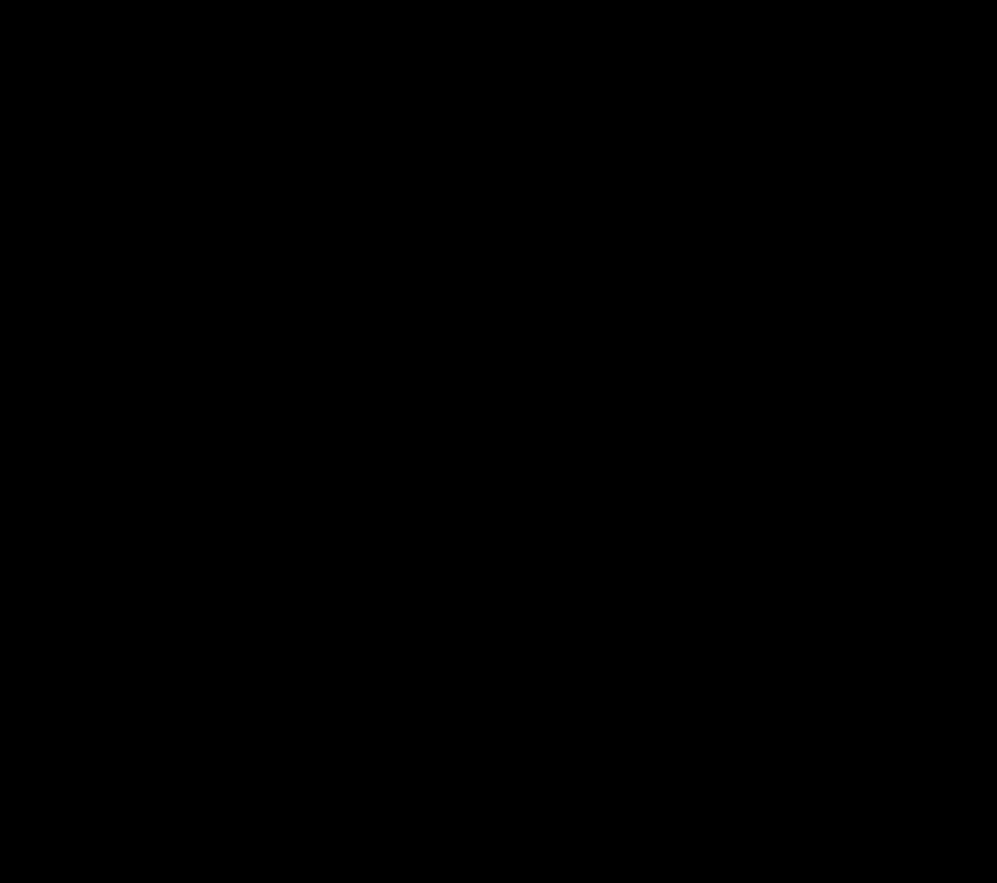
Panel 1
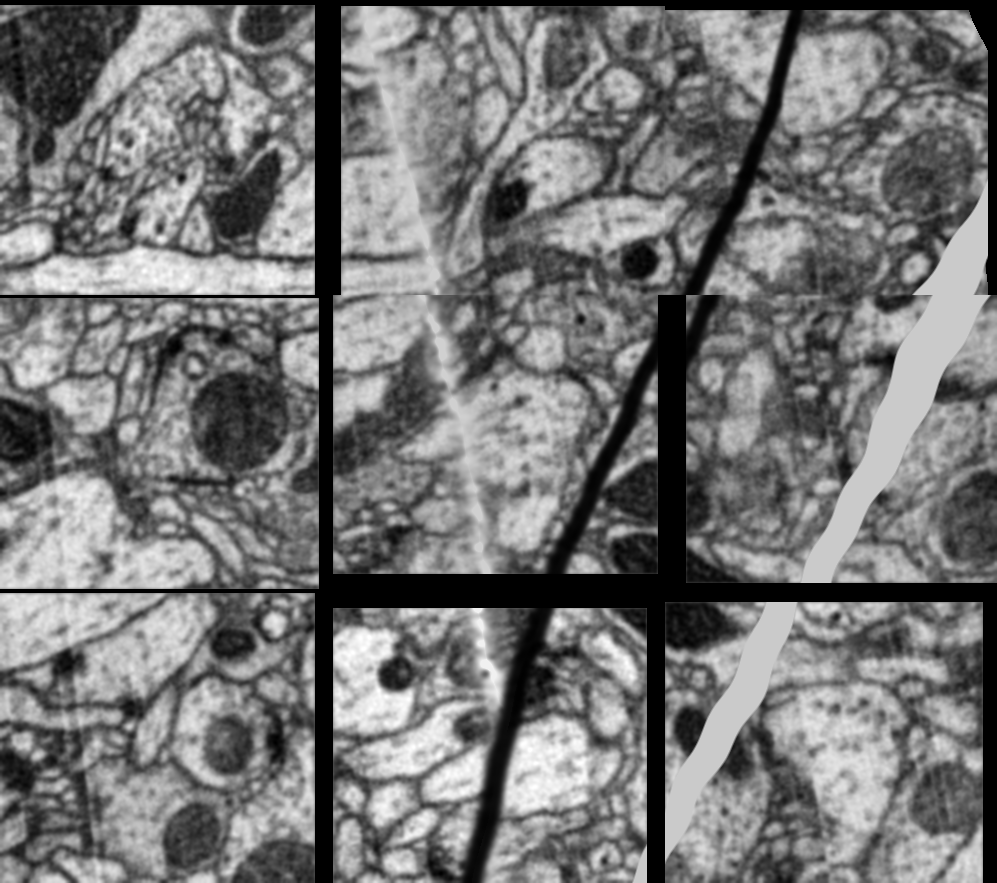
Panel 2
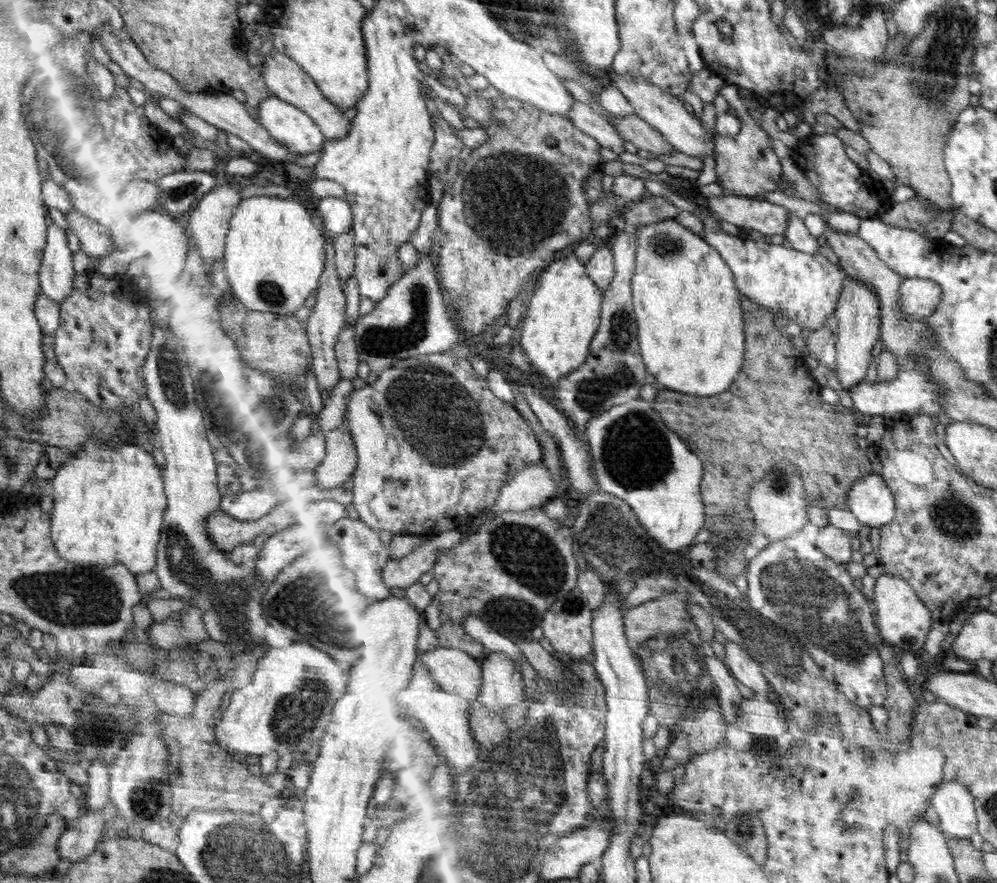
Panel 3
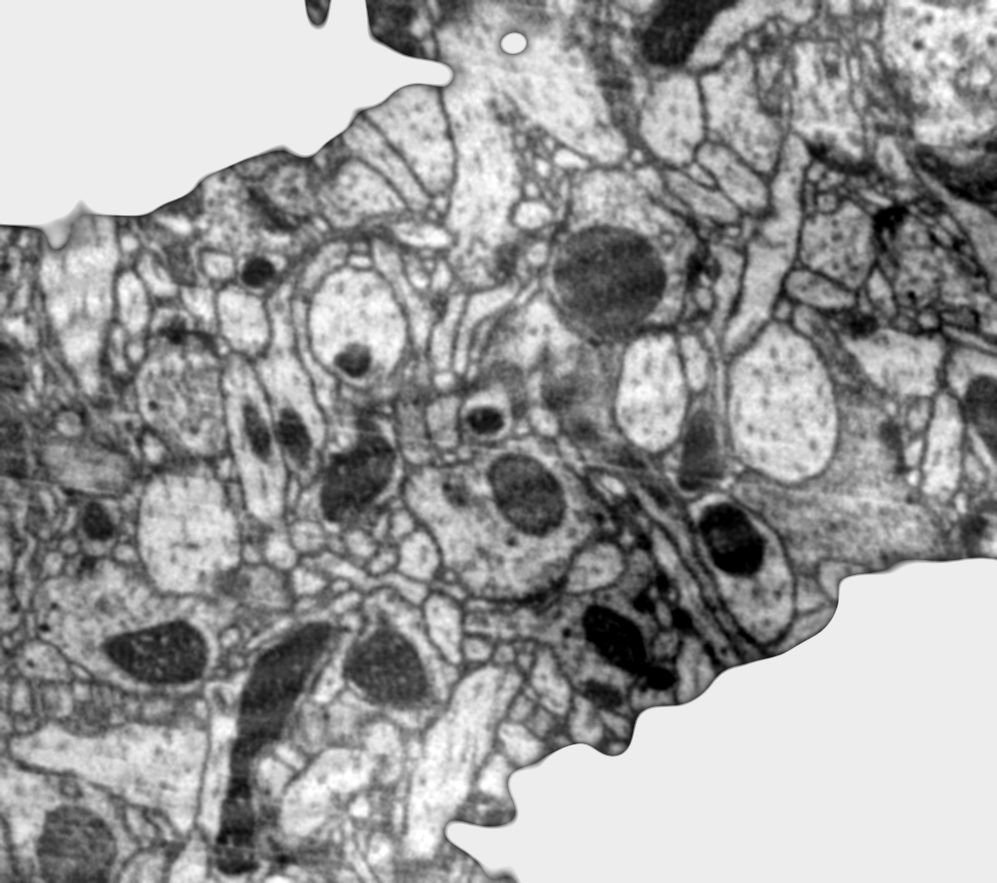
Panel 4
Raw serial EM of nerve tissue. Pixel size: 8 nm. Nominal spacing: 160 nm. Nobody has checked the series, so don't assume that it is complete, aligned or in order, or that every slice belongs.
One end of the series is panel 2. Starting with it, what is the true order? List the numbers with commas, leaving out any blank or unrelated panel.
2, 4, 3

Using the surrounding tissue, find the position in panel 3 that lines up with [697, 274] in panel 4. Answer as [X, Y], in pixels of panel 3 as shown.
[605, 195]

